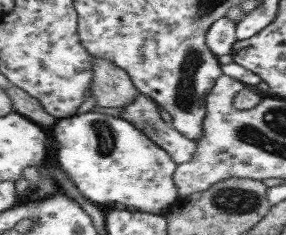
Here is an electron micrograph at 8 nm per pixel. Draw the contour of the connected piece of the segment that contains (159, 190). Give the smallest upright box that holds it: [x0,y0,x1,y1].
[53,112,179,214]

